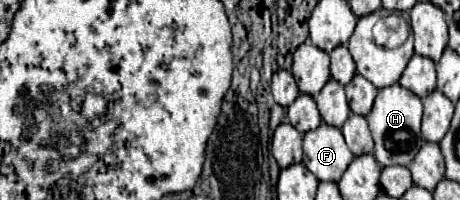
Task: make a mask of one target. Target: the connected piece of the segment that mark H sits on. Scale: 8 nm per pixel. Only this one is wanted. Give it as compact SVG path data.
M400 84L380 88L374 100L372 112L366 116L372 138L374 138L374 158L382 166L406 166L414 160L418 150L422 148L420 136L420 118L422 118L422 102L410 90L404 90Z

